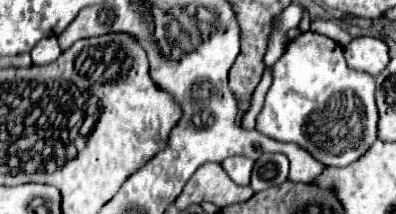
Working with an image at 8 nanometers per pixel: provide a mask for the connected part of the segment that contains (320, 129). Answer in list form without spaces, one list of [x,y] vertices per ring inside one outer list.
[[[304,32],[294,42],[288,44],[284,56],[272,66],[272,86],[266,94],[262,112],[256,118],[258,132],[280,140],[296,142],[308,150],[324,166],[346,166],[364,156],[370,150],[370,144],[378,140],[378,106],[374,100],[374,76],[366,72],[356,72],[348,68],[344,60],[344,48],[328,36],[316,32]]]

